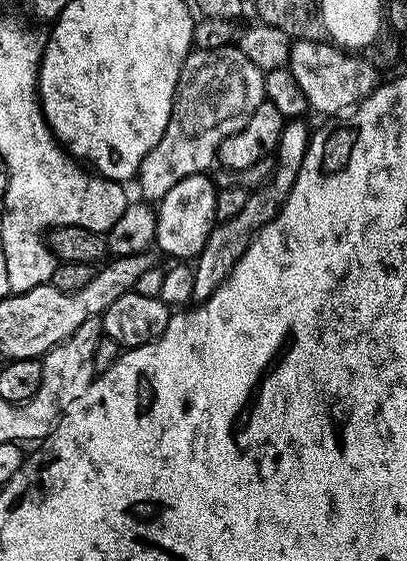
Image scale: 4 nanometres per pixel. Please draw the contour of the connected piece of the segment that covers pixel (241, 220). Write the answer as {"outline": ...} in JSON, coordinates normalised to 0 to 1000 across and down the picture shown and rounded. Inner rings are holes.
{"outline":[[[715,214],[703,219],[690,235],[686,264],[676,269],[671,280],[678,287],[676,303],[658,314],[651,324],[644,324],[629,339],[614,340],[602,357],[602,371],[550,396],[531,394],[528,405],[514,414],[504,428],[504,442],[494,442],[489,458],[477,462],[479,497],[474,499],[474,528],[469,538],[486,542],[514,535],[533,513],[572,485],[582,463],[612,442],[617,426],[627,422],[627,412],[651,406],[686,381],[688,371],[700,364],[730,314],[740,307],[744,282],[754,276],[754,255],[759,251],[759,230],[754,232],[752,216]]]}

